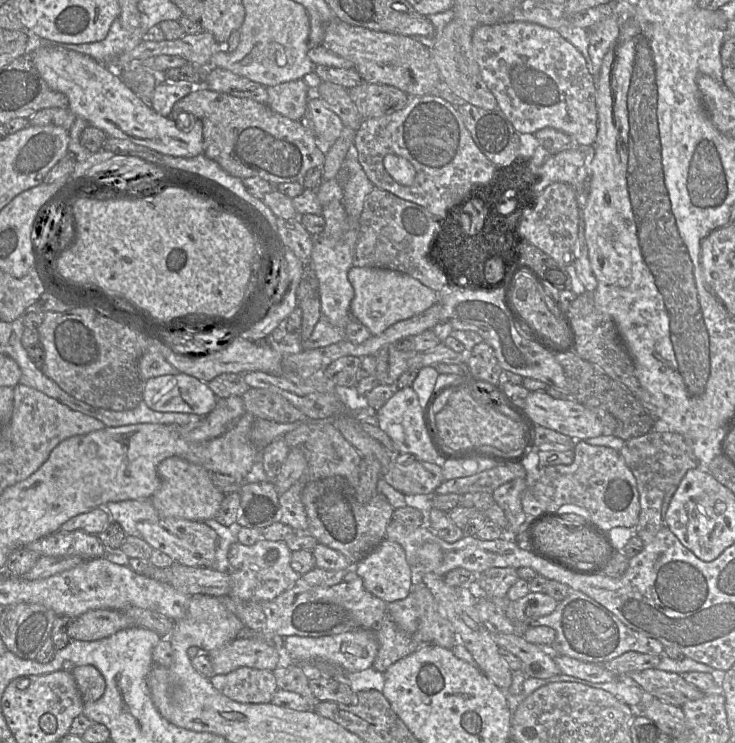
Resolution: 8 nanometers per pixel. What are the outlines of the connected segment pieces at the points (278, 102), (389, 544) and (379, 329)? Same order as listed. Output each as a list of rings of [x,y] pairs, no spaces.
[[[302,79],[267,87],[268,106],[294,121],[301,121],[308,111],[311,89]]]
[[[384,539],[353,568],[363,580],[365,589],[387,604],[406,598],[412,591],[414,585],[413,572],[406,560],[404,549],[397,542]]]
[[[353,265],[347,276],[354,290],[350,304],[351,317],[365,325],[372,335],[379,335],[395,323],[409,319],[439,302],[438,292],[399,271]]]

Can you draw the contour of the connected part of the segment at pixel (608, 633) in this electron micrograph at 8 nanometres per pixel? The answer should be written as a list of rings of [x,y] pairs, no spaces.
[[[571,591],[549,615],[535,618],[529,626],[548,626],[556,635],[549,651],[588,663],[606,663],[626,652],[663,655],[664,646],[625,626],[604,606],[580,591]]]

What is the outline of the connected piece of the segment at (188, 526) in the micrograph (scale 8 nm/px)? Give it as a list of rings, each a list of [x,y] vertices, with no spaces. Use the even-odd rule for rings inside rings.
[[[160,518],[157,522],[141,521],[137,524],[142,539],[153,549],[168,555],[175,563],[200,568],[211,568],[218,546],[217,533],[204,522],[177,518]]]

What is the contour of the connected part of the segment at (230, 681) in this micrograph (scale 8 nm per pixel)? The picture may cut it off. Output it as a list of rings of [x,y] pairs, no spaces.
[[[250,667],[213,675],[209,680],[220,693],[240,703],[269,703],[278,689],[272,671]]]

